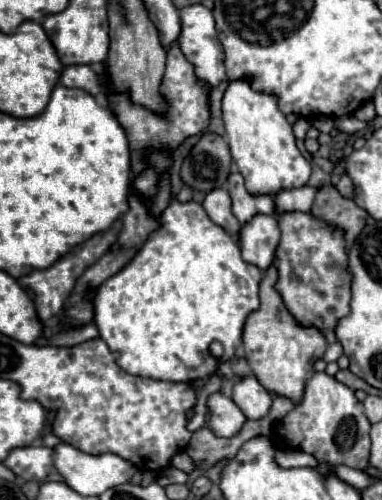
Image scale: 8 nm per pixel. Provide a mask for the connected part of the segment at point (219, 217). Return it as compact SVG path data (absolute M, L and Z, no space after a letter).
M212 189L212 193L206 193L202 205L204 205L208 217L216 225L220 225L222 229L226 229L234 239L238 239L240 223L232 215L232 201L230 201L228 191L224 191L224 189Z

